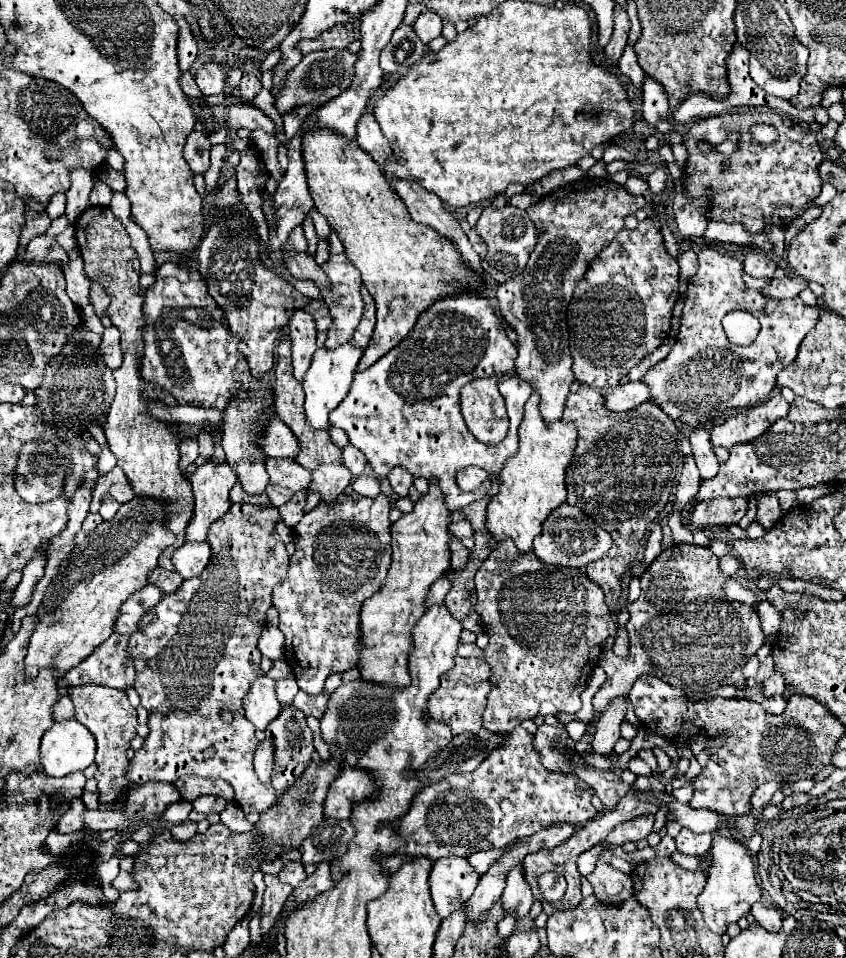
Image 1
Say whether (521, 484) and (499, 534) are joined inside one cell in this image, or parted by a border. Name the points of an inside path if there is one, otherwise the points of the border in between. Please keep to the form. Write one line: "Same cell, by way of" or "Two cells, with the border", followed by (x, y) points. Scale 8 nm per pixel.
Same cell, by way of (494, 522)

